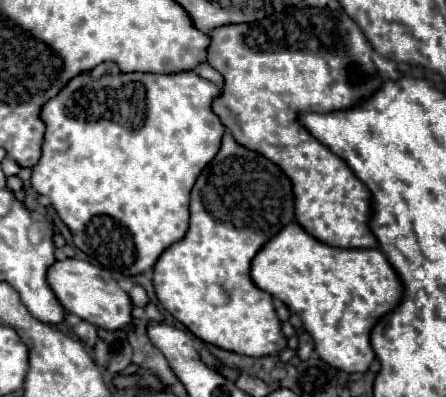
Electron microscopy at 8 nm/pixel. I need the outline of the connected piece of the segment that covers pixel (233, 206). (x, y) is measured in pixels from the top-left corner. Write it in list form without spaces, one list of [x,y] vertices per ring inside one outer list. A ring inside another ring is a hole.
[[[226,131],[216,157],[202,169],[190,195],[190,227],[184,239],[172,243],[154,263],[152,283],[160,305],[184,323],[198,339],[240,355],[262,357],[286,349],[272,297],[250,279],[250,261],[258,249],[282,227],[294,221],[294,195],[290,179],[266,157],[238,145]]]

